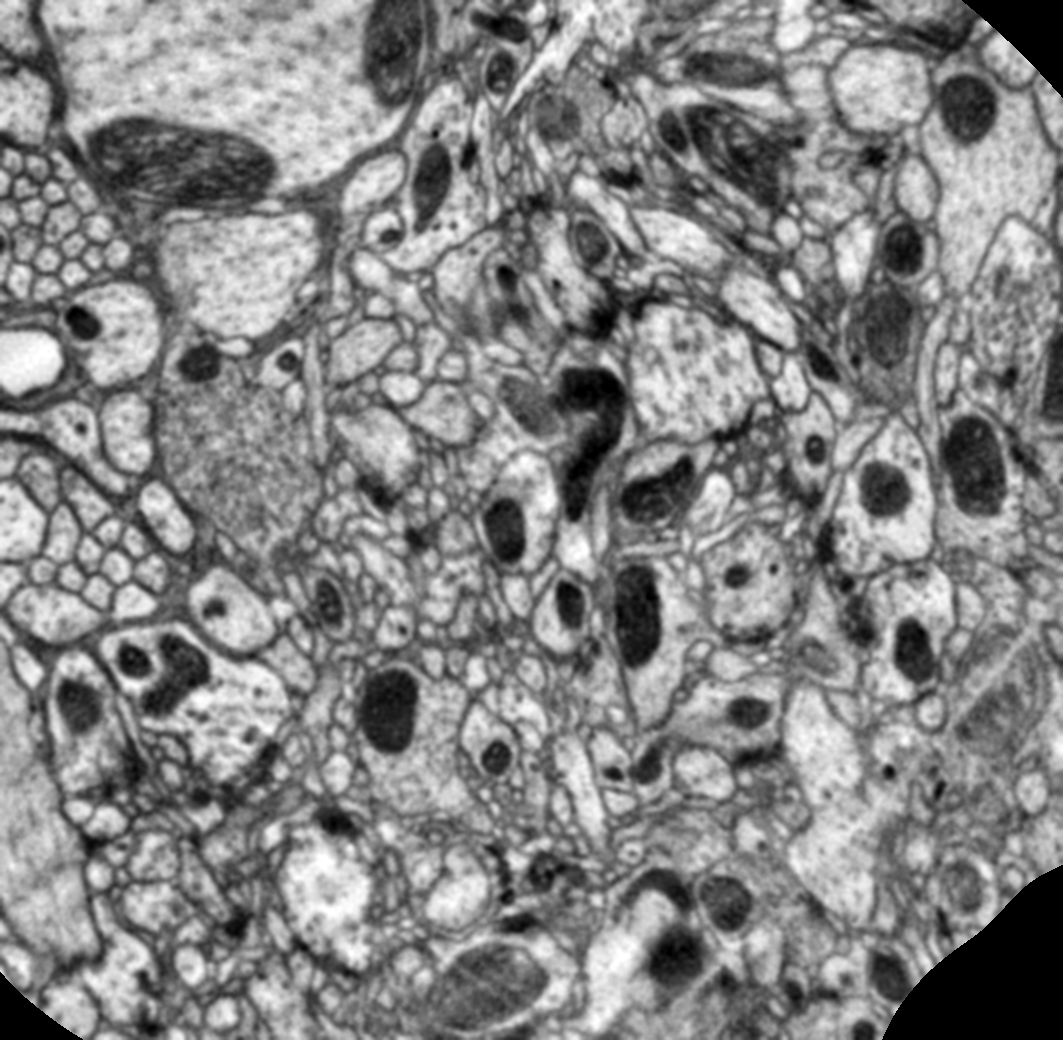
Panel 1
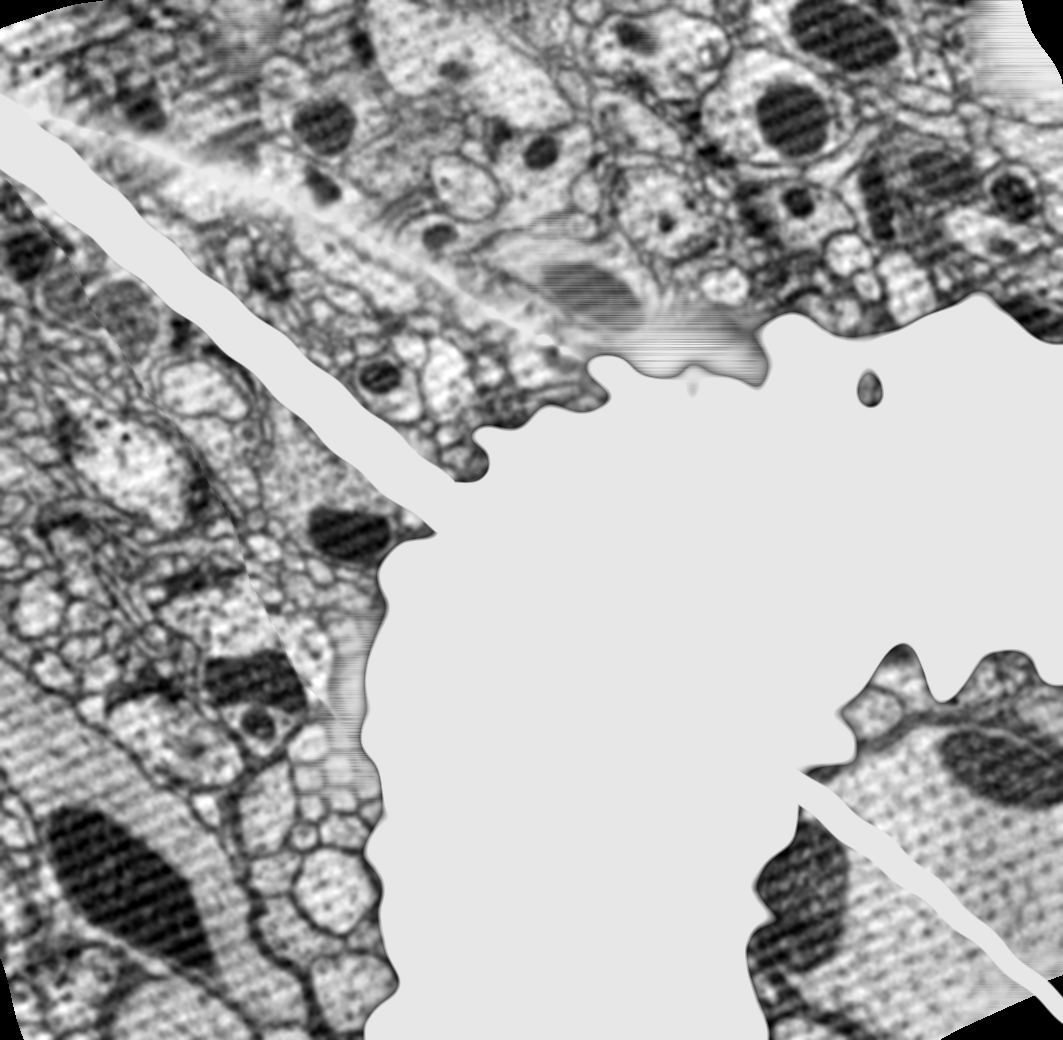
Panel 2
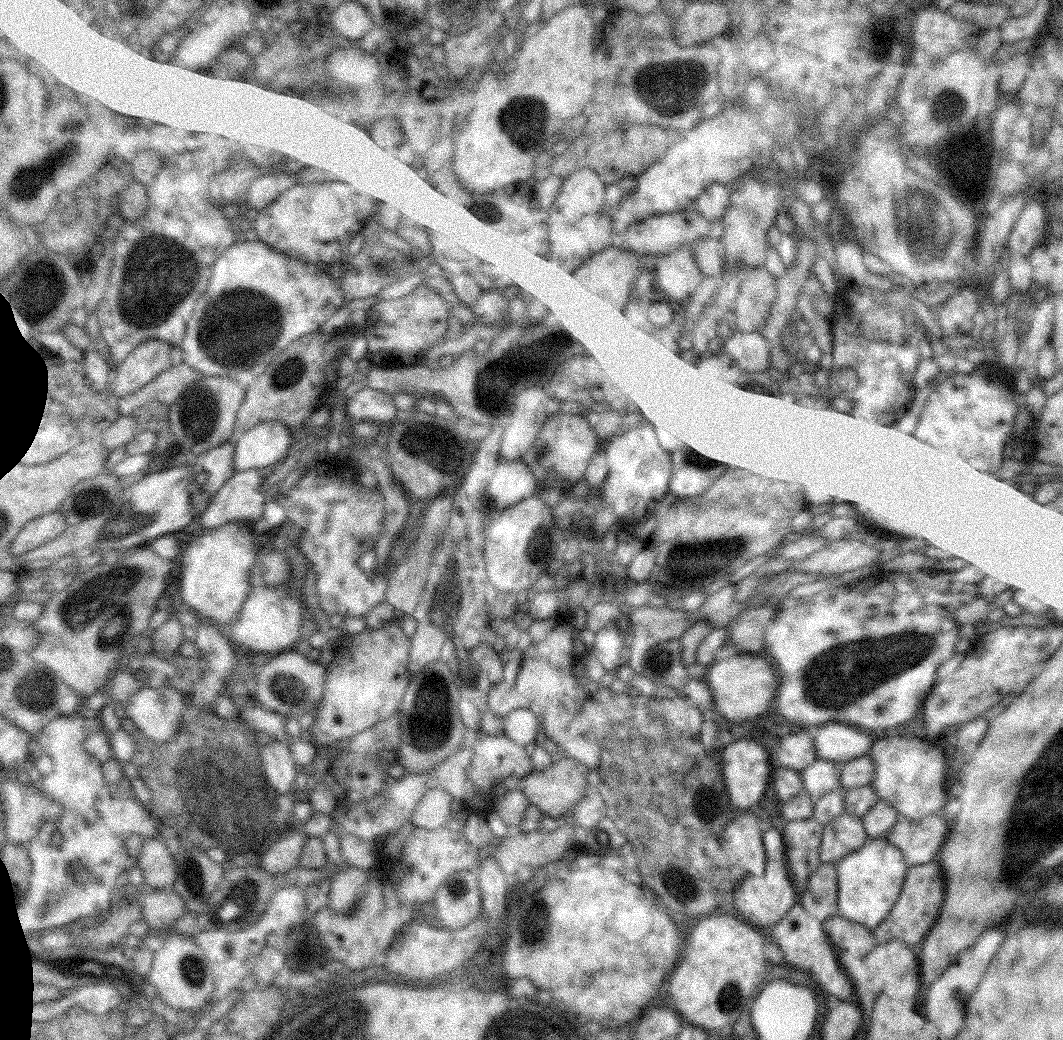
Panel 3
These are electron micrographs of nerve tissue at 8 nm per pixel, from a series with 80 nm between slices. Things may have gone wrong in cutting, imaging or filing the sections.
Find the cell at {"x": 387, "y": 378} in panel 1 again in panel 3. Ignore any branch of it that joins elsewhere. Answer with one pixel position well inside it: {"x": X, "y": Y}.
{"x": 522, "y": 728}

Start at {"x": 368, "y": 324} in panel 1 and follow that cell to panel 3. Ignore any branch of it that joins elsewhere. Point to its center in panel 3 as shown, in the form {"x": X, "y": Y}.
{"x": 553, "y": 793}

